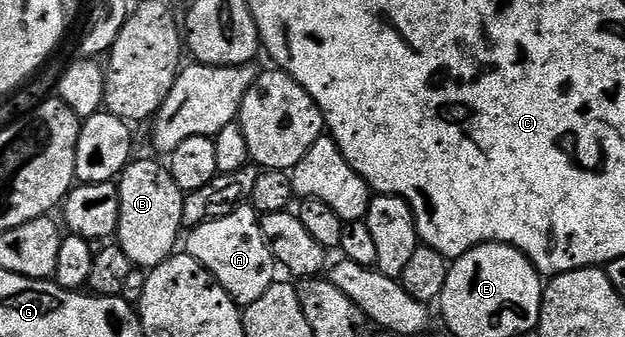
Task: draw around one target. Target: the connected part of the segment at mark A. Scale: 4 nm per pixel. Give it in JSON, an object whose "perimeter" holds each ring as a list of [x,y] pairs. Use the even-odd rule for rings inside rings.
{"perimeter":[[[249,205],[237,207],[224,217],[189,228],[184,239],[184,251],[234,298],[239,308],[245,309],[260,301],[260,297],[264,297],[264,293],[268,293],[268,289],[276,282],[275,257],[262,232],[260,216]]]}

